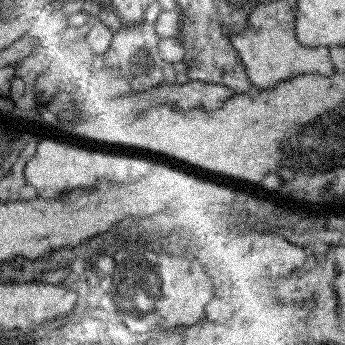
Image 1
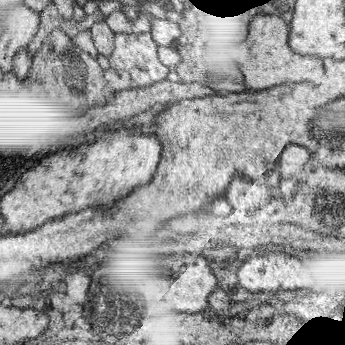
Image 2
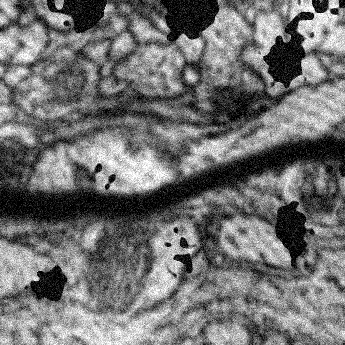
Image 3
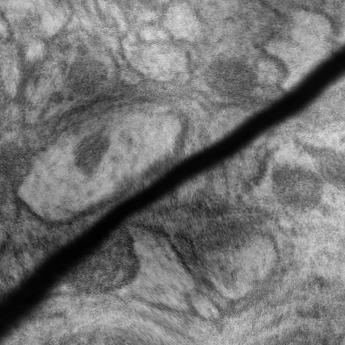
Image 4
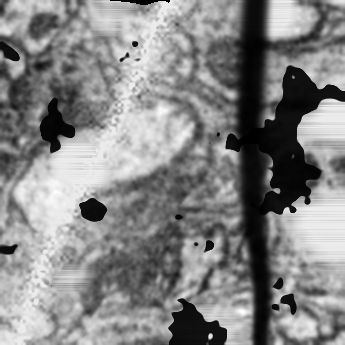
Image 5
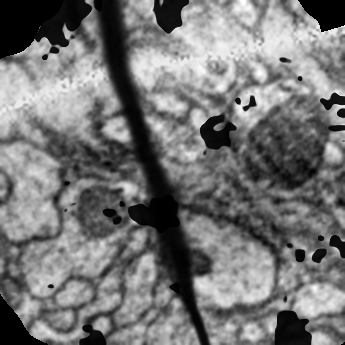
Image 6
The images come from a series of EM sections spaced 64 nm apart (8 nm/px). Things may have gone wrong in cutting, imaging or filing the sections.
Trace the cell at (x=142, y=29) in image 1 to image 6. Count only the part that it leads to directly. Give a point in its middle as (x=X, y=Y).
(x=140, y=276)

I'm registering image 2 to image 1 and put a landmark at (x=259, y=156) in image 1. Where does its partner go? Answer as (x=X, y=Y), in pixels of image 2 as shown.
(x=258, y=158)

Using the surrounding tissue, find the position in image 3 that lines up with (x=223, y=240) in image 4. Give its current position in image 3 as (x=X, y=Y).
(x=241, y=206)

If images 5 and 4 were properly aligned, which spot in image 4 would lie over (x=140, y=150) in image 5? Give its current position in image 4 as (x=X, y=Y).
(x=139, y=144)

